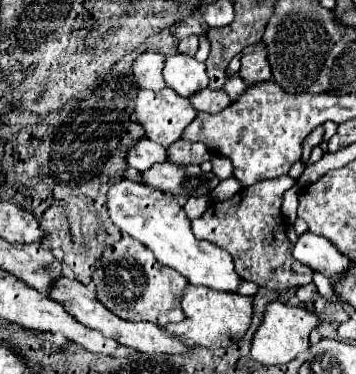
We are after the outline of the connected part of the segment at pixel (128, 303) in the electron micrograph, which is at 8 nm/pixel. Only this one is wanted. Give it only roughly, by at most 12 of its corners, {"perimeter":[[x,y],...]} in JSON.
{"perimeter":[[132,237],[102,253],[98,301],[158,327],[184,319],[188,281]]}

